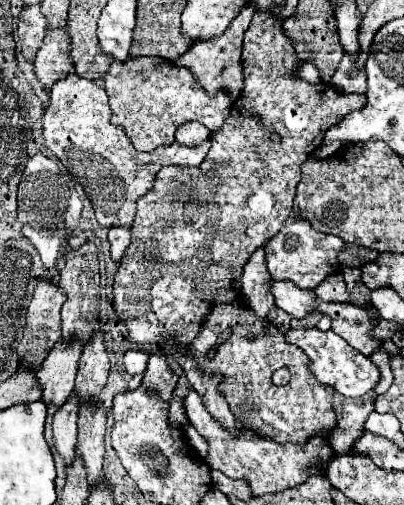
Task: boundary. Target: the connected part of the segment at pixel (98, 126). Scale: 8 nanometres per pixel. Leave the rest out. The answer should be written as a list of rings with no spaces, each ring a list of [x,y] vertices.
[[[68,74],[66,80],[60,80],[54,84],[54,88],[50,88],[50,106],[46,108],[42,120],[46,146],[82,184],[94,206],[96,220],[104,228],[130,228],[136,214],[136,200],[152,188],[156,172],[170,164],[198,166],[210,148],[210,142],[202,146],[182,146],[174,142],[152,152],[138,152],[130,144],[130,138],[124,134],[122,126],[114,126],[110,122],[106,90],[76,74]]]

